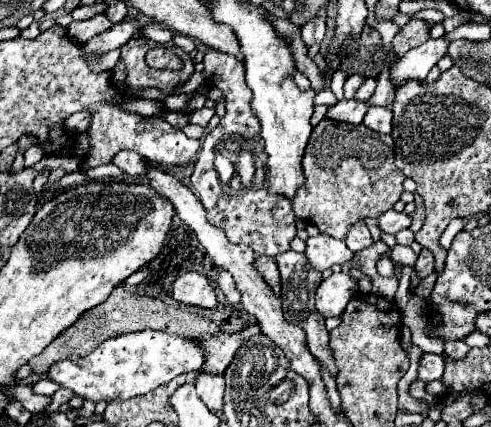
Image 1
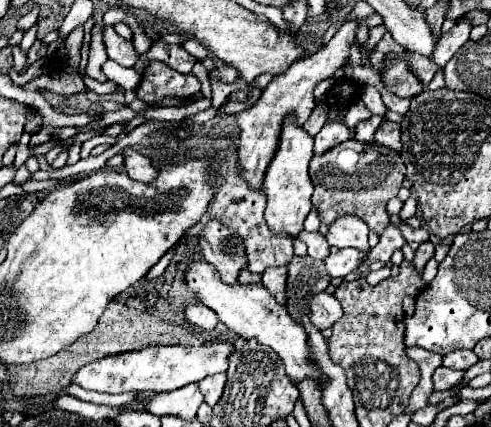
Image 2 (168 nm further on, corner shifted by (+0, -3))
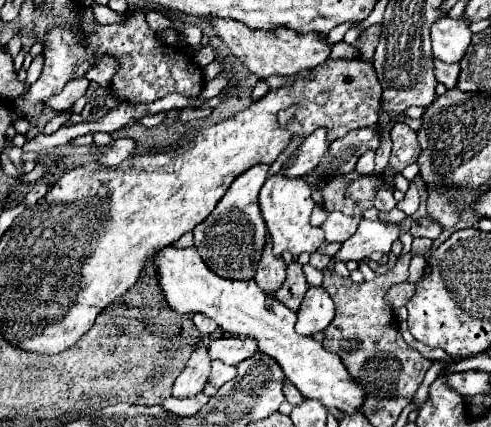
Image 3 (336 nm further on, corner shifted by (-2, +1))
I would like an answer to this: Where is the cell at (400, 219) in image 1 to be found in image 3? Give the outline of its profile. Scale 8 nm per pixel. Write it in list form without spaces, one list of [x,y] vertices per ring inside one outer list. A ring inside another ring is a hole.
[[[419,218],[419,220],[413,222],[409,234],[411,234],[411,236],[421,236],[421,238],[431,238],[431,240],[435,240],[435,238],[441,234],[441,230],[443,230],[443,228],[441,228],[439,224],[435,224],[431,218]]]

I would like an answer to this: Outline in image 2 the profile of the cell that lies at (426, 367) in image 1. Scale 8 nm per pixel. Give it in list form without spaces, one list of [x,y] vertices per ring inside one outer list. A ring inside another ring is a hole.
[[[441,366],[433,374],[433,382],[435,382],[435,390],[453,390],[463,382],[463,372]]]

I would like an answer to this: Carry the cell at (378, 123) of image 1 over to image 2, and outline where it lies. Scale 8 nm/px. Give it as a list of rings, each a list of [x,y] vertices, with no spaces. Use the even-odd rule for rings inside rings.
[[[385,120],[385,124],[381,124],[381,128],[377,128],[375,132],[375,140],[381,146],[393,148],[395,152],[401,152],[401,128],[395,122]]]

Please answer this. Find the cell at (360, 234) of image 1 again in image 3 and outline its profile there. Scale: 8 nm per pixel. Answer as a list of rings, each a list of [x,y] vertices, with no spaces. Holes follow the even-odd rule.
[[[331,212],[321,224],[327,242],[343,242],[357,232],[361,216],[347,216],[343,212]]]

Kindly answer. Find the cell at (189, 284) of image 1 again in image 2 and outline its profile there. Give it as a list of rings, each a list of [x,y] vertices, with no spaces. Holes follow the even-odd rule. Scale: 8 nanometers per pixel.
[[[195,304],[195,306],[189,306],[185,308],[185,316],[191,324],[203,328],[203,330],[213,330],[217,326],[217,316],[213,310],[205,308],[203,304]]]

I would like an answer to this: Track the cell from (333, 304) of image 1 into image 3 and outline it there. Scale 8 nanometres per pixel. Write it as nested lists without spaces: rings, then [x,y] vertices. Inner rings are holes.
[[[309,286],[297,316],[297,332],[311,336],[315,332],[325,330],[331,324],[335,316],[335,302],[327,292],[323,292],[321,286]]]

